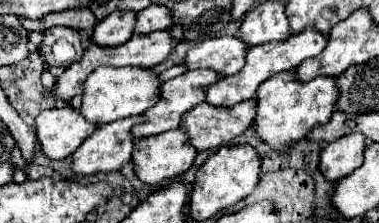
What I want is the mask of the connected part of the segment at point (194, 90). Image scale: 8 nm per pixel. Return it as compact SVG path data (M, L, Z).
M193 69L193 71L187 71L187 73L179 75L179 77L175 77L175 79L165 81L163 87L161 87L161 99L157 101L157 105L153 105L145 113L147 121L133 127L133 135L137 139L143 139L143 137L149 137L149 135L159 135L159 133L177 129L179 123L181 123L183 113L193 109L197 103L203 103L205 101L205 89L209 85L213 85L215 81L219 81L219 79L223 79L223 77L219 77L219 73L215 73L211 69Z

